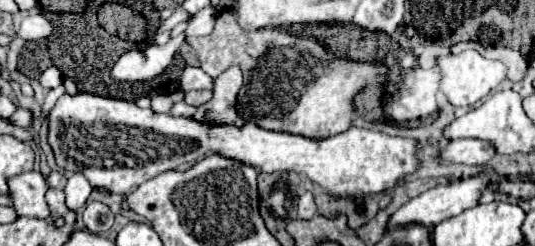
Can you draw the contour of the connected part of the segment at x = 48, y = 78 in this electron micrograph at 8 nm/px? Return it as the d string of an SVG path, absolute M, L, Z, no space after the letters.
M49 67L49 69L45 69L45 71L41 73L39 81L41 81L43 87L53 89L53 87L57 87L57 85L63 83L63 75L61 75L61 71L59 71L57 67Z

